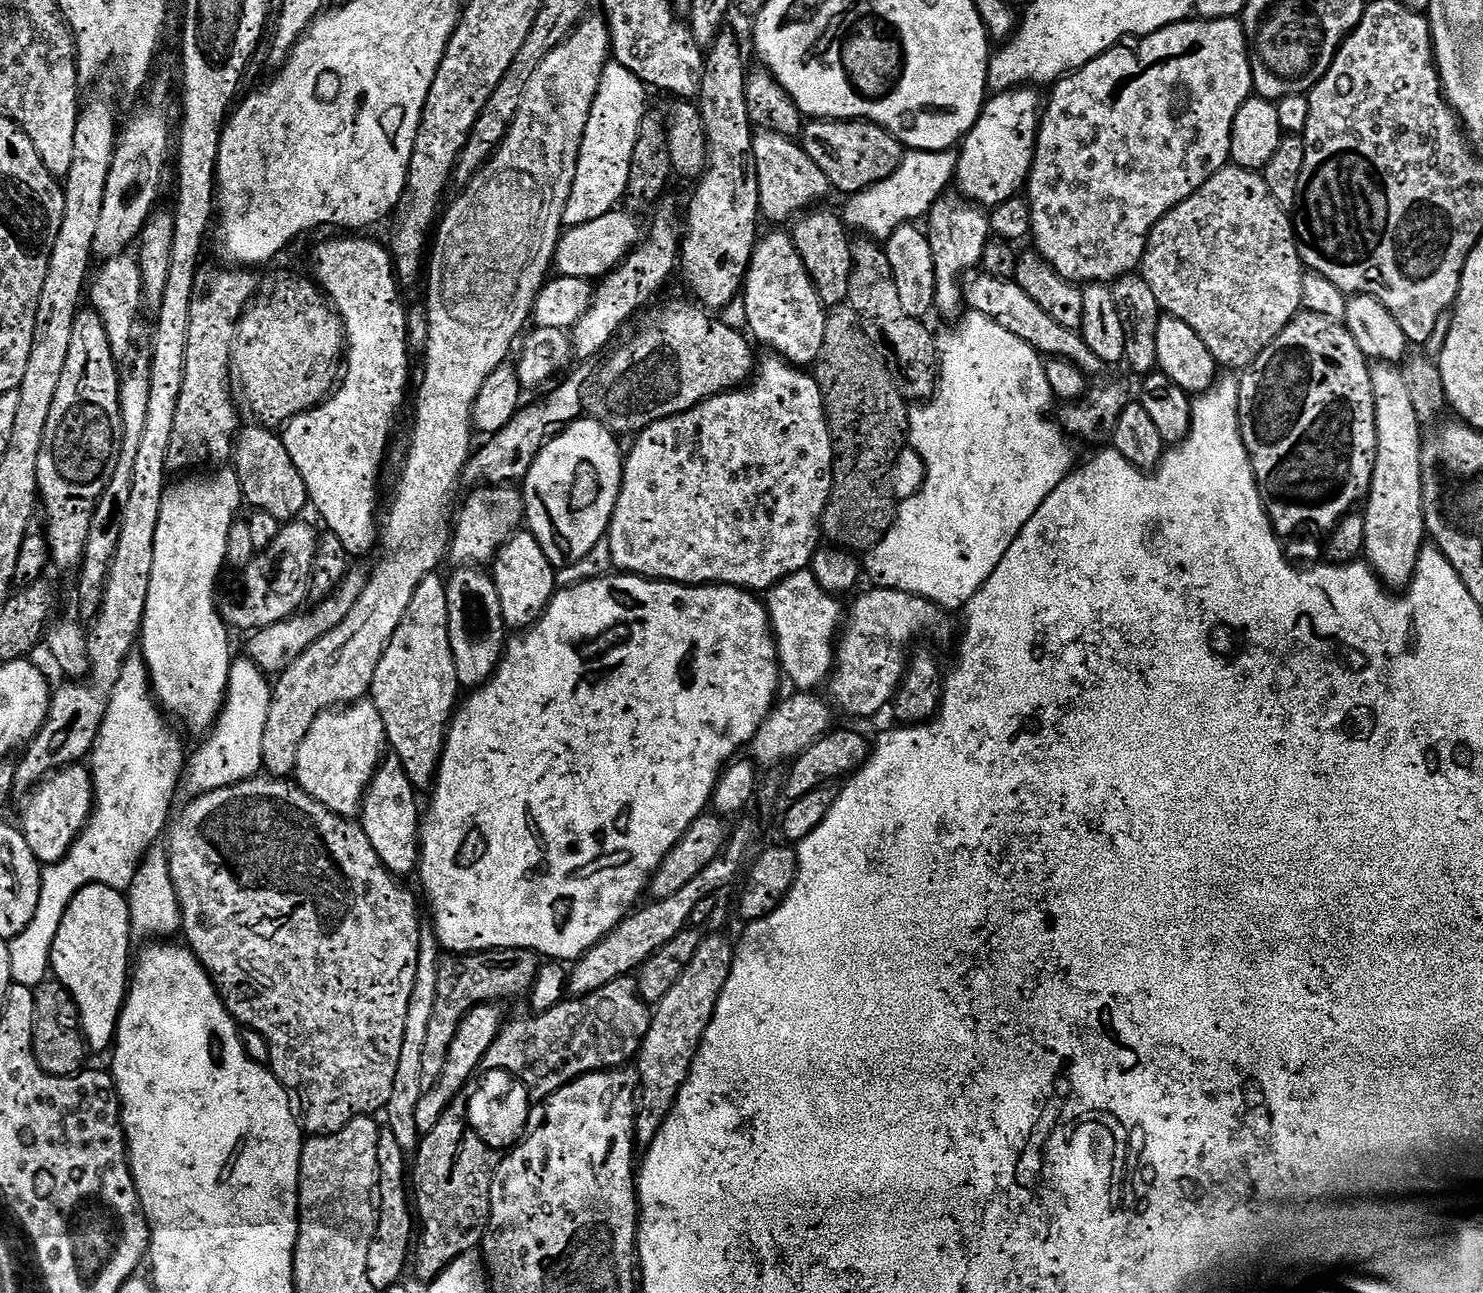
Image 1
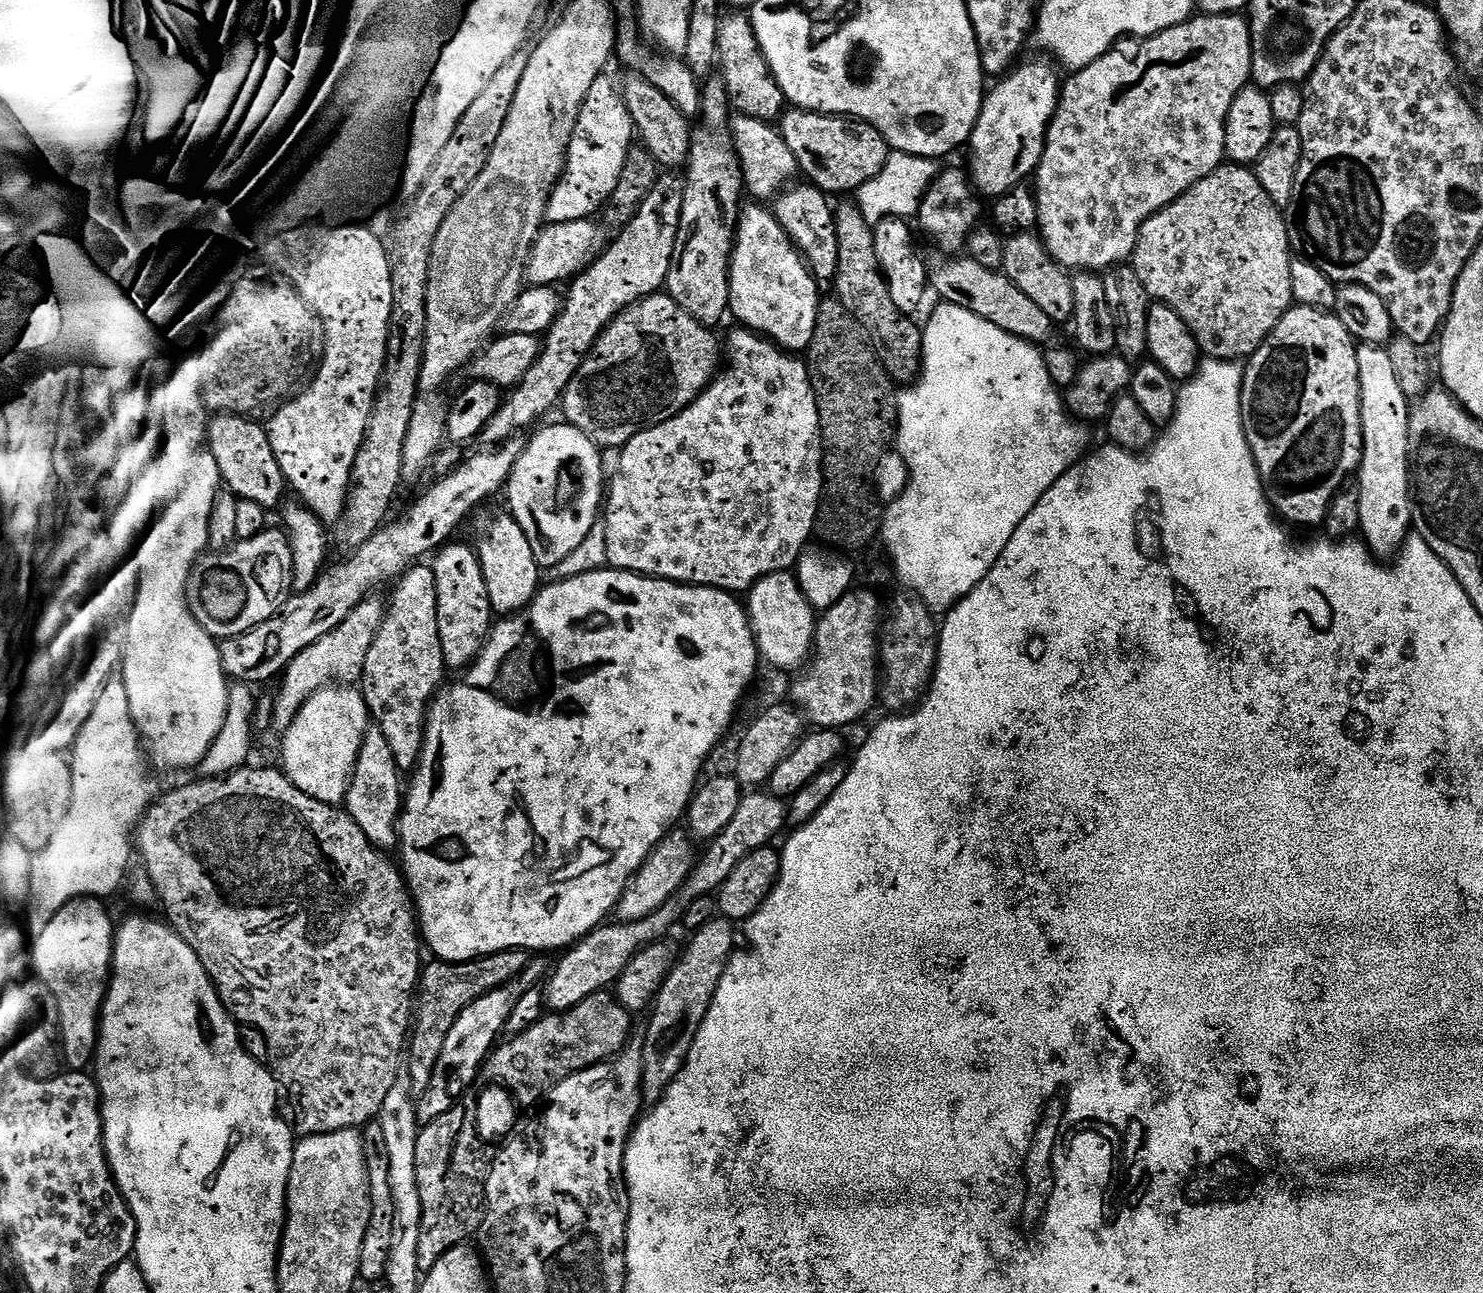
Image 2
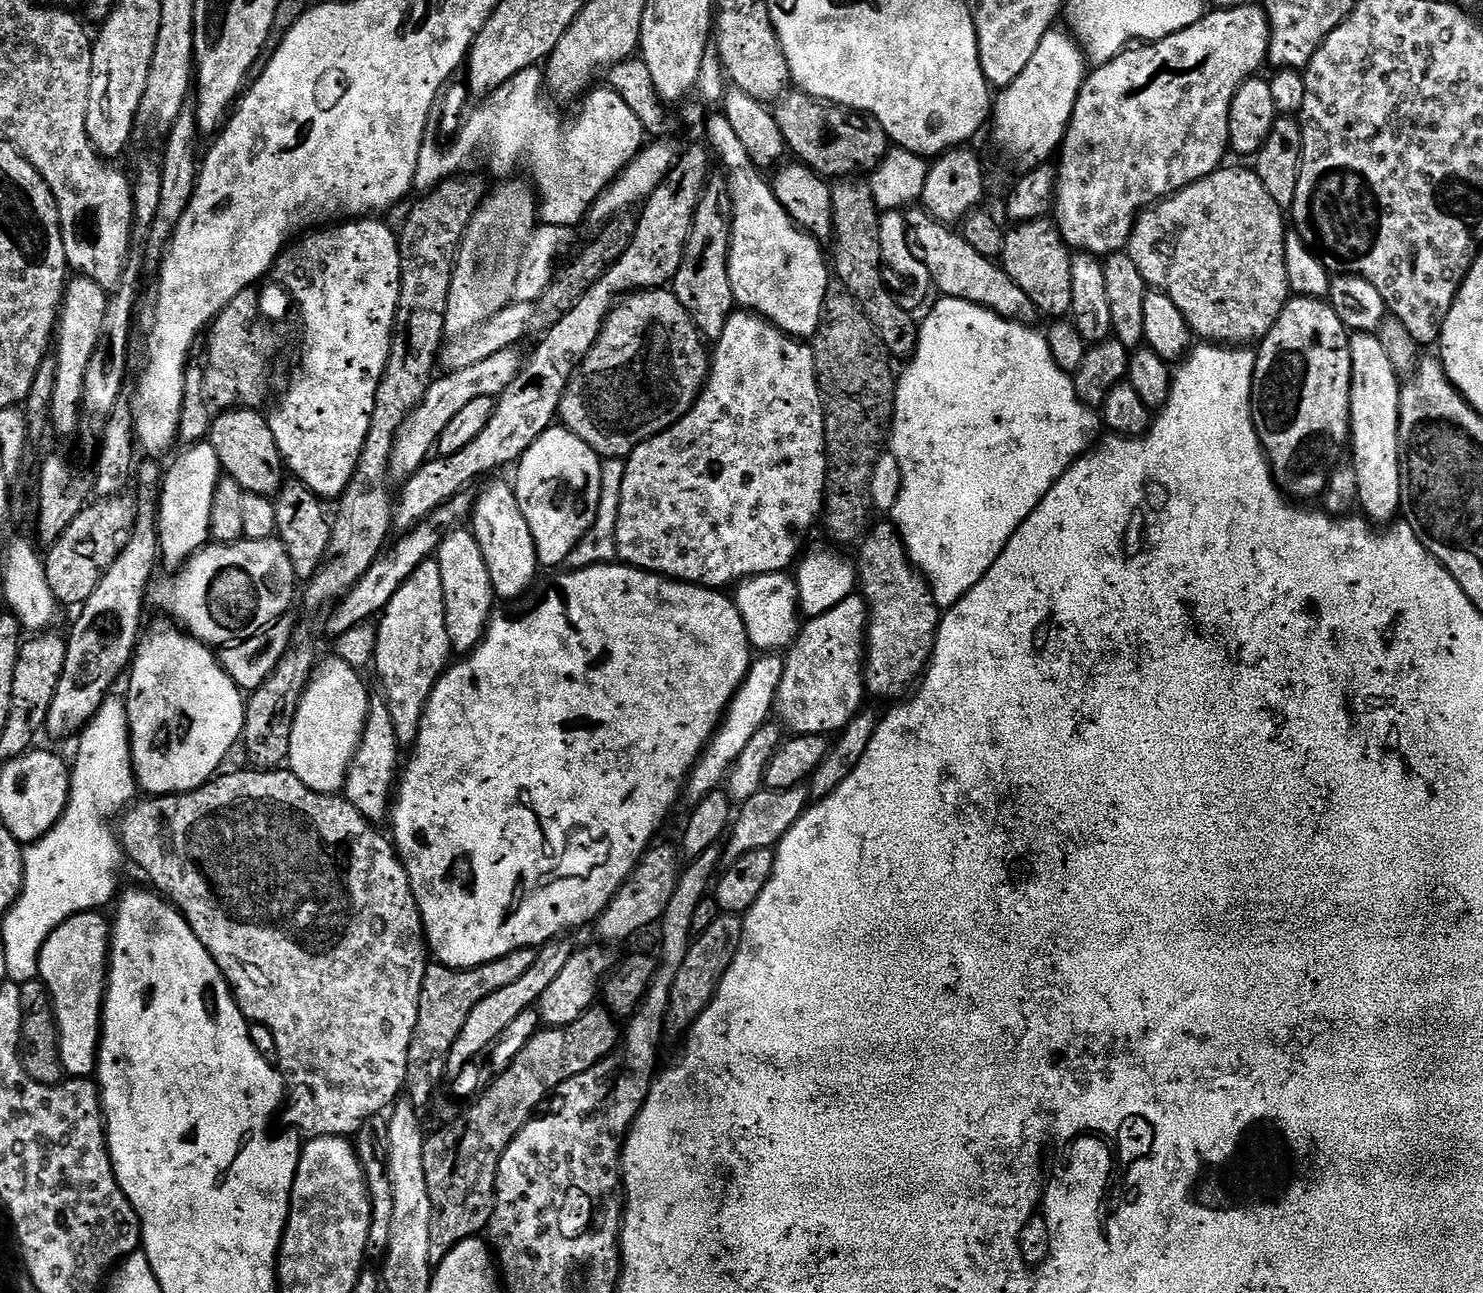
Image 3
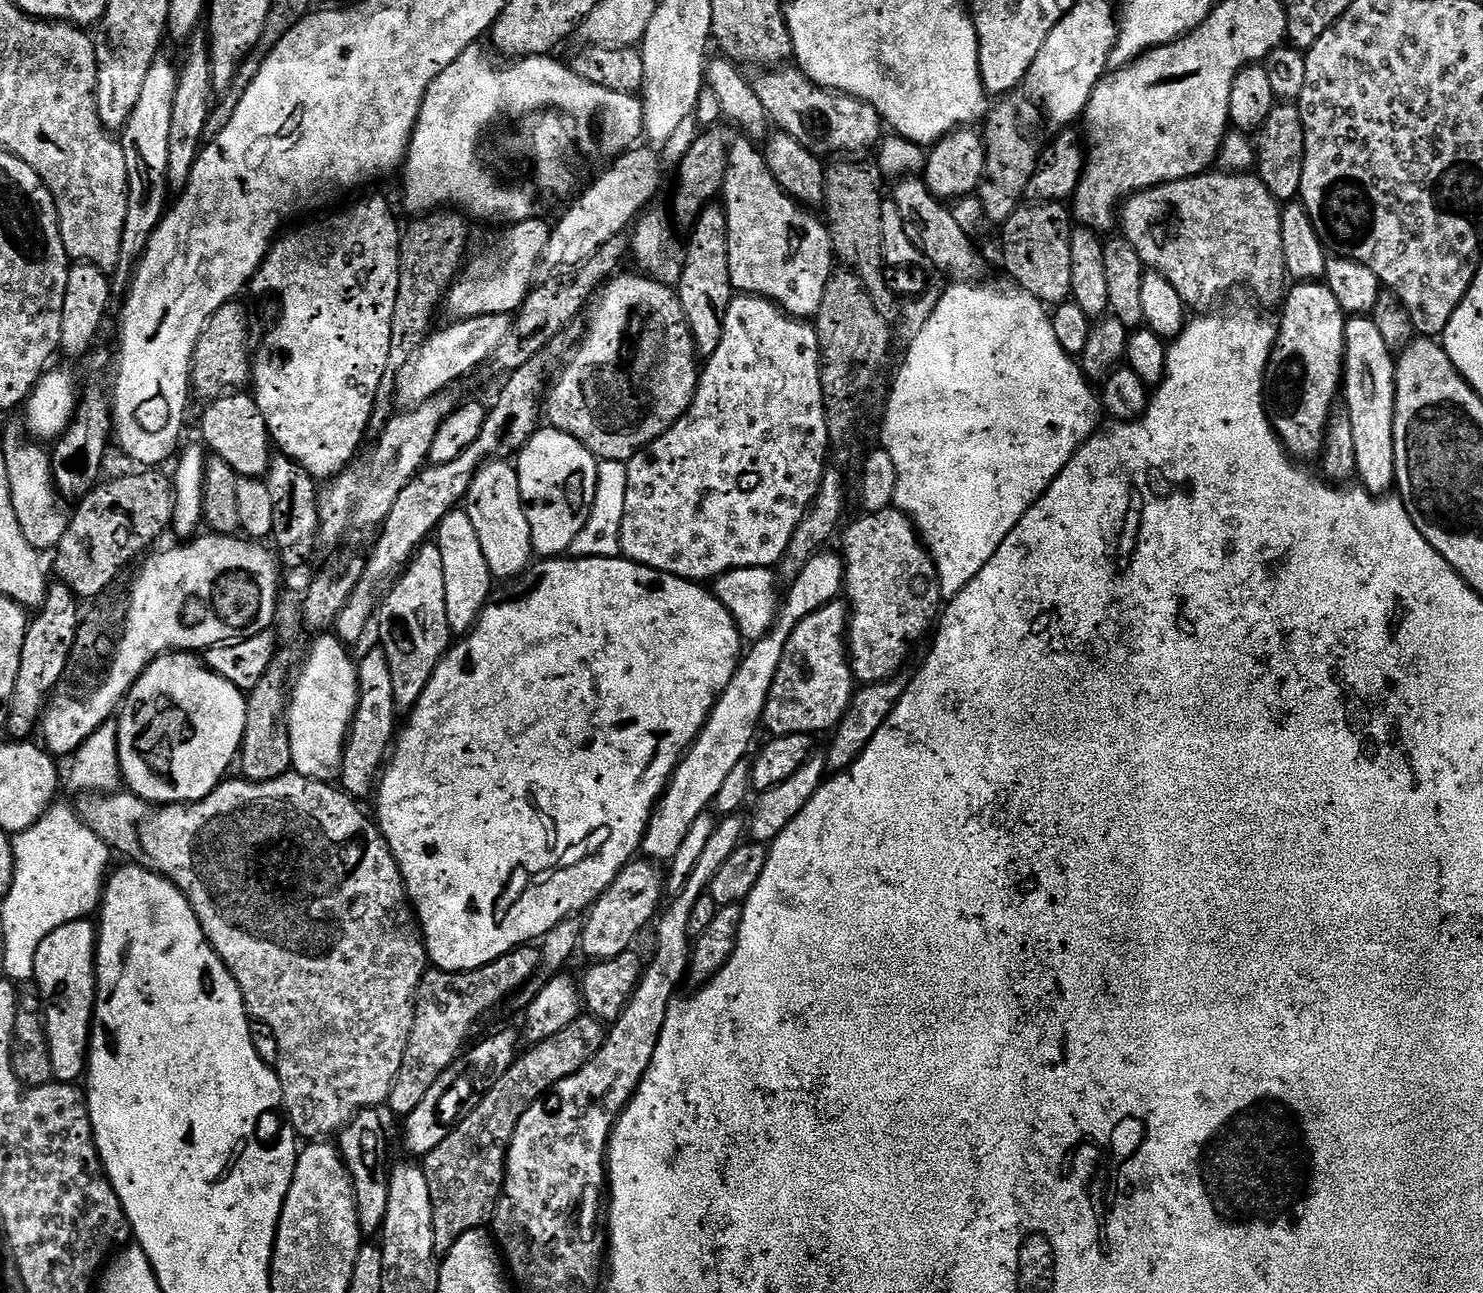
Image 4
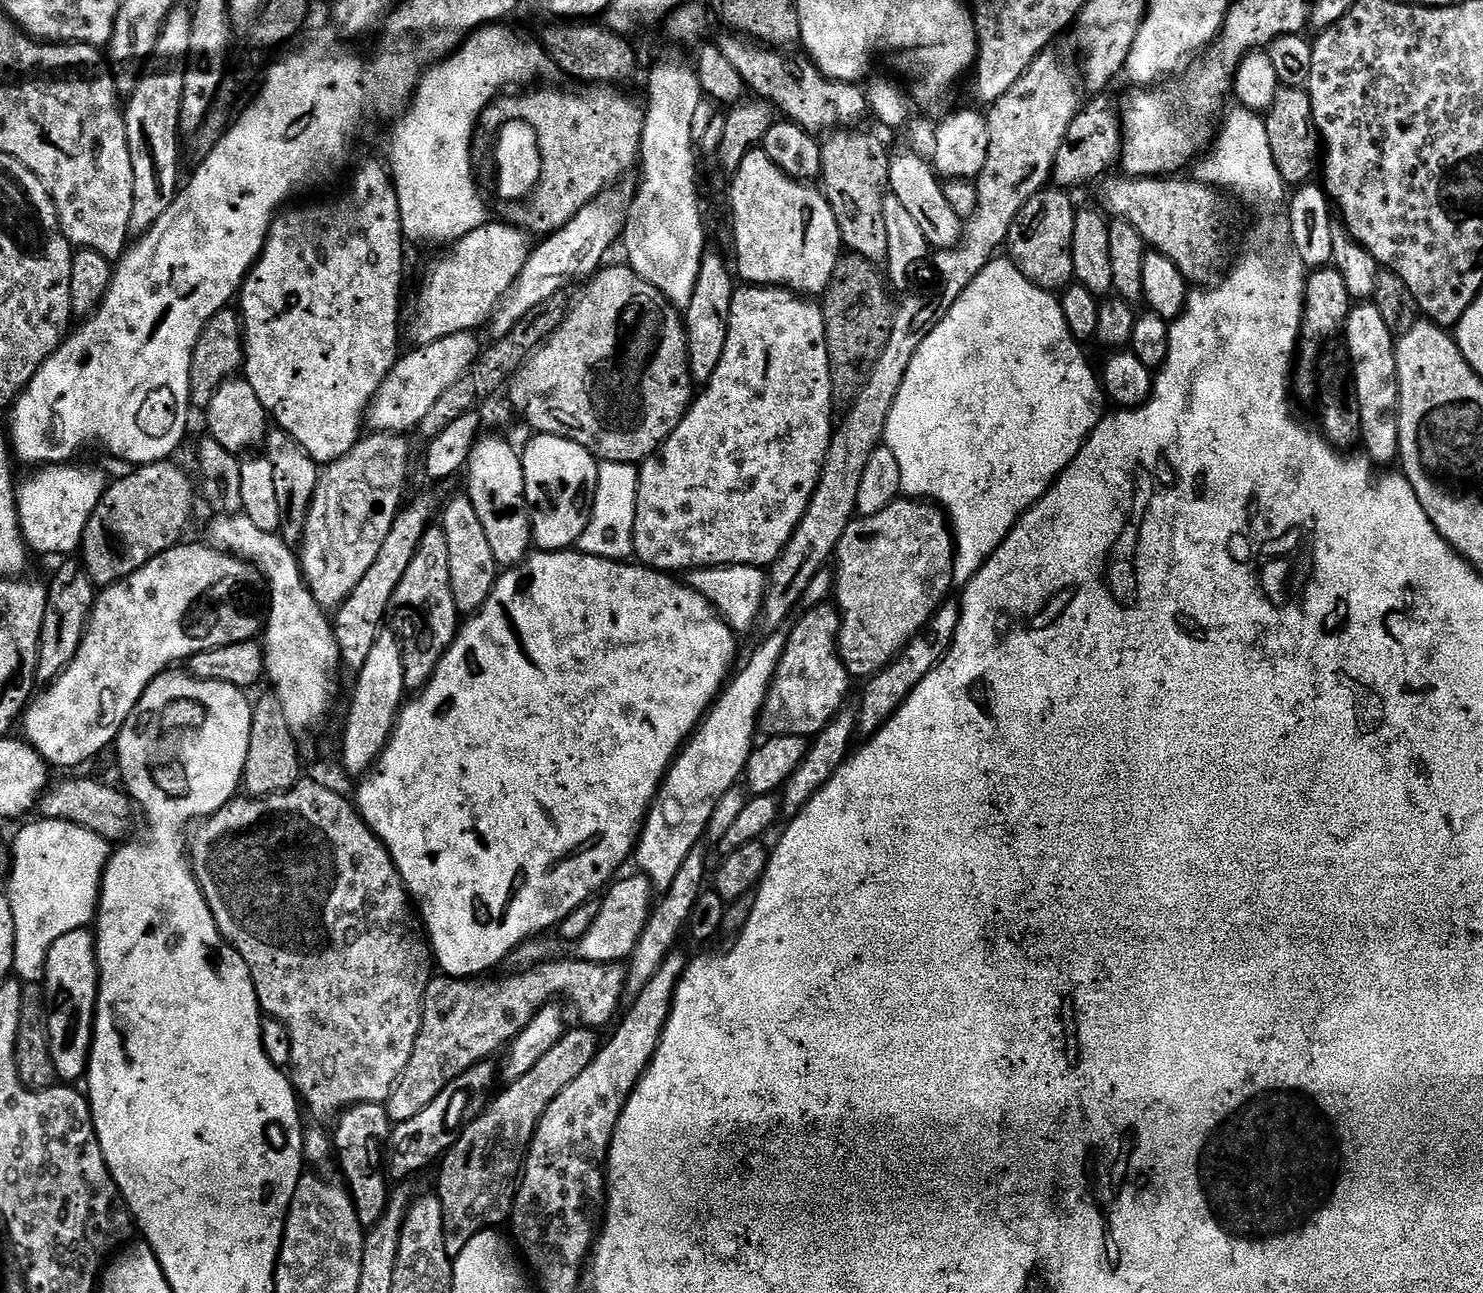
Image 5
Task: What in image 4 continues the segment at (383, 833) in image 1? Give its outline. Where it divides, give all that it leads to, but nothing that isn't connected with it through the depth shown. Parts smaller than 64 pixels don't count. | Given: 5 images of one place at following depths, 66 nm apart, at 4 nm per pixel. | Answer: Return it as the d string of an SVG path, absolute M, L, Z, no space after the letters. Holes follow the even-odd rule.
M376 646L358 660L360 673L360 701L352 727L348 729L348 743L344 745L344 761L340 763L339 783L343 791L353 797L371 797L378 784L378 777L390 756L394 737L398 732L396 715L398 709L394 698L394 678L390 670L388 655L383 647Z

